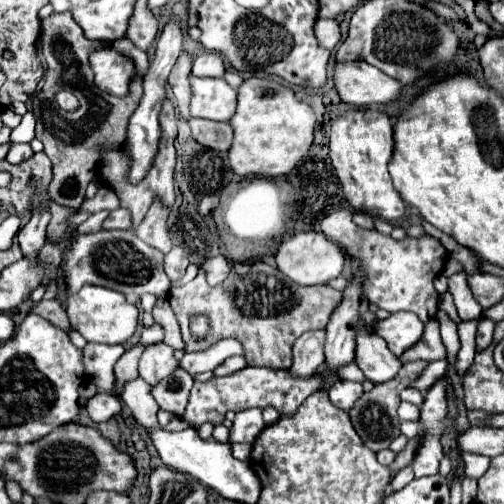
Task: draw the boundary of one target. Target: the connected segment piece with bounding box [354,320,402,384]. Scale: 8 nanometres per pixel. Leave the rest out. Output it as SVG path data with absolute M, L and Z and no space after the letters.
M362 320L356 322L356 366L364 372L364 376L374 382L386 382L396 376L400 370L400 360L390 354L386 340L382 340L376 332L370 330Z

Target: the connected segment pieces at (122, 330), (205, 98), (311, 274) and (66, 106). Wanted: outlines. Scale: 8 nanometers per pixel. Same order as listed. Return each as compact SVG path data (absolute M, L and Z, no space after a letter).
M84 286L78 294L72 294L66 300L66 314L72 328L76 328L88 342L102 344L124 344L134 334L138 324L138 308L128 304L124 294L106 290L102 286Z
M190 78L190 116L228 122L236 110L236 90L224 78Z
M300 232L292 238L286 238L278 252L274 254L278 270L294 280L300 286L314 286L314 284L326 284L328 280L340 276L344 268L344 252L336 242L330 242L324 234L318 232Z
M60 90L55 96L56 103L62 110L66 110L66 112L73 112L79 108L79 102L72 94L72 92L68 92L68 90Z

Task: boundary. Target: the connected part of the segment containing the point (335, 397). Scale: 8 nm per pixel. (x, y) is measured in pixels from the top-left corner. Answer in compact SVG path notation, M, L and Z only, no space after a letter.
M338 380L338 382L334 382L330 386L330 392L328 394L330 394L330 400L332 400L334 406L342 408L344 412L348 412L362 398L362 392L364 392L362 384L348 382L348 380Z

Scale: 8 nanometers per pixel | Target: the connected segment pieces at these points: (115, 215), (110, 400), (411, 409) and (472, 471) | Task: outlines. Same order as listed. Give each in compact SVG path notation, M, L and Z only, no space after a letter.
M118 208L118 210L112 210L104 220L104 230L126 230L130 228L130 224L132 224L130 212L124 208Z
M98 392L86 402L84 408L94 422L106 422L108 418L112 418L114 414L120 412L120 400L116 396Z
M400 402L398 416L400 416L400 420L412 420L412 422L416 422L416 420L420 420L420 408L410 404L410 402Z
M464 454L462 456L462 460L464 460L464 464L466 464L466 478L474 478L474 480L478 480L486 470L488 470L488 464L490 464L490 460L486 460L484 456L474 456L474 454Z

